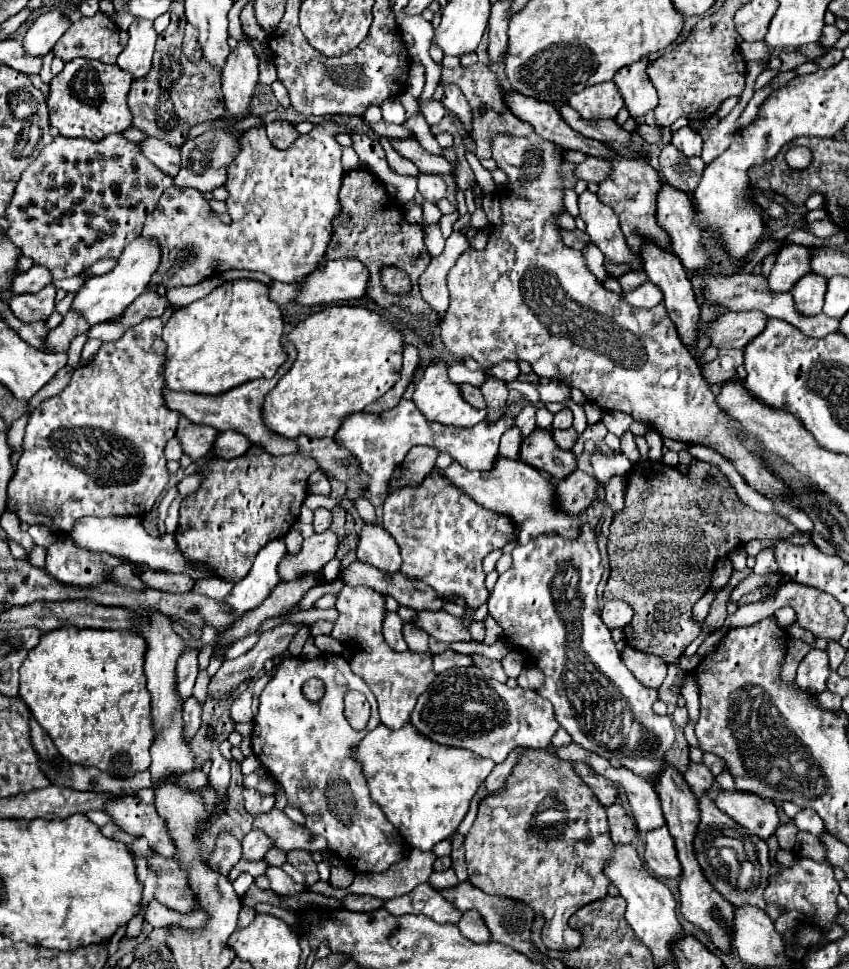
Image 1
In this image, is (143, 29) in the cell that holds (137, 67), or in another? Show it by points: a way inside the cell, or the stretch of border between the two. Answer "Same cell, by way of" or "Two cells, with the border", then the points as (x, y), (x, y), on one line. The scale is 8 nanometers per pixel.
Same cell, by way of (138, 48)

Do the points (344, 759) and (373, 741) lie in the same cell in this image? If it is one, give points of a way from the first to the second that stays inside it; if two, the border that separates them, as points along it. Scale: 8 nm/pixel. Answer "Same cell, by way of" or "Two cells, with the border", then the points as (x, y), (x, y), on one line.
Two cells, with the border (381, 725), (364, 736), (364, 739), (355, 749), (355, 757), (362, 763), (372, 800), (376, 802), (379, 809), (383, 810), (391, 824)

